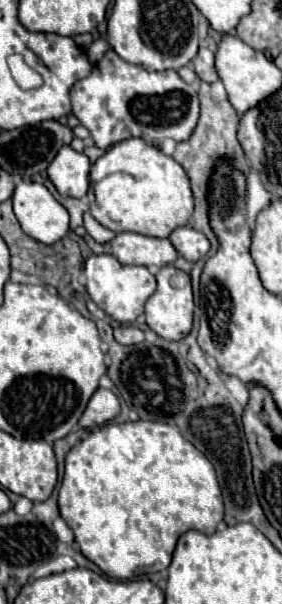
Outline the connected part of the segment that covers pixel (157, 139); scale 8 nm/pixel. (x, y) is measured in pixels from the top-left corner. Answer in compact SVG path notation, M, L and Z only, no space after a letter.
M107 49L91 75L73 85L71 103L73 115L89 129L95 145L101 149L131 137L141 137L151 145L161 145L165 139L187 141L199 119L195 85L185 83L177 71L159 73L129 65L113 49Z

